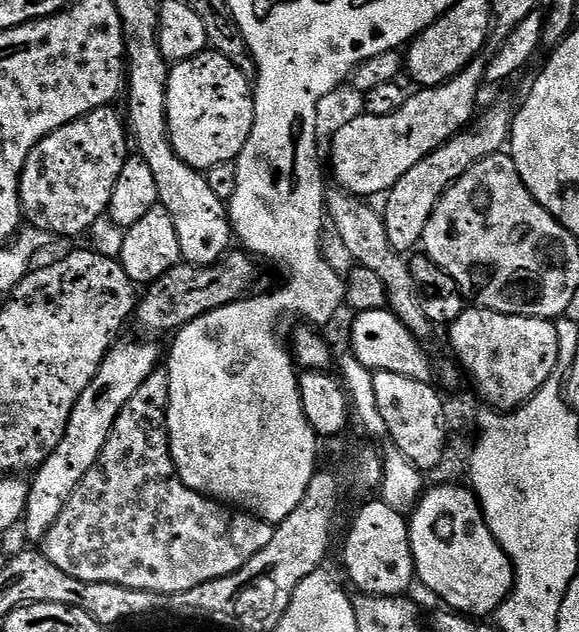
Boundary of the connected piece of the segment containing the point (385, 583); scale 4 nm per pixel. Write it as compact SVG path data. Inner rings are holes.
M380 498L367 501L358 510L345 536L341 560L358 593L367 596L406 595L410 591L408 588L415 584L408 519Z

